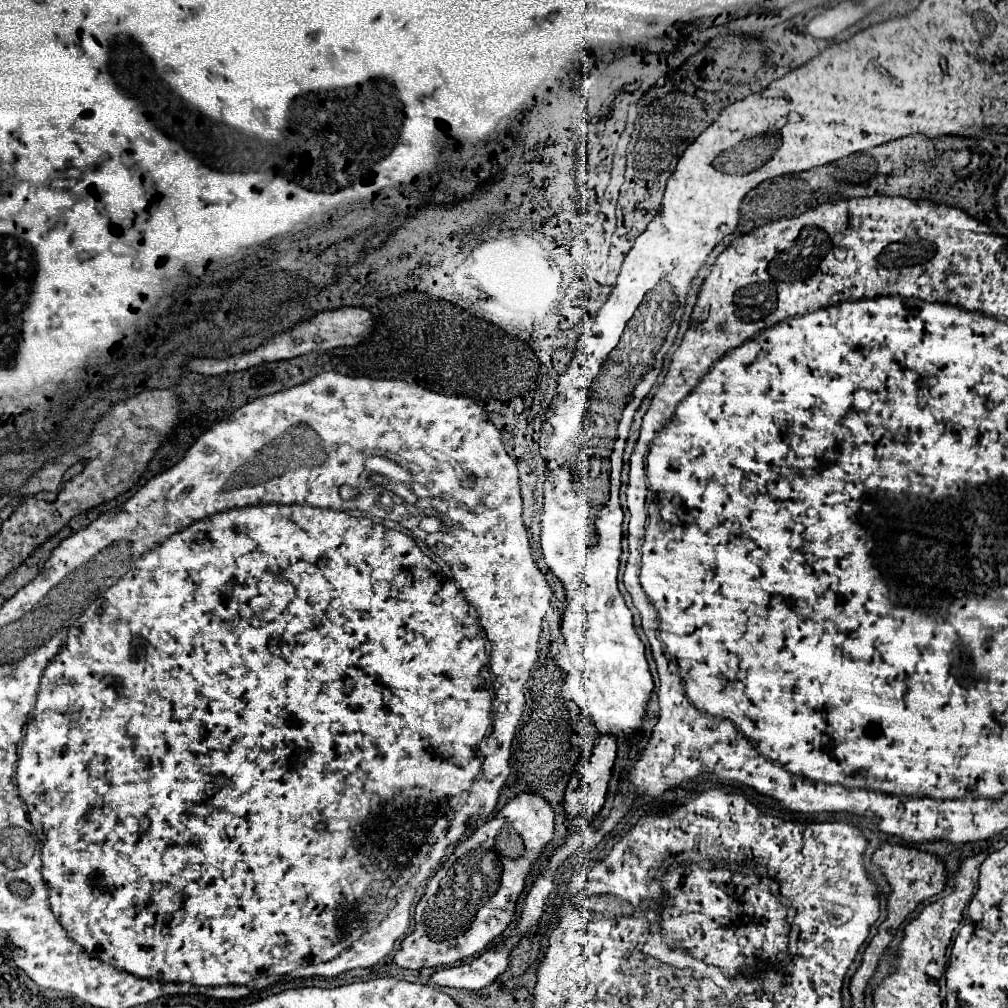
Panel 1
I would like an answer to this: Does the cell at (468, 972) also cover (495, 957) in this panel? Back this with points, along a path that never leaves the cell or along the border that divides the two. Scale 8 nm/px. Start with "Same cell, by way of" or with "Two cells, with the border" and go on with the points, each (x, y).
Same cell, by way of (476, 976), (491, 972)

